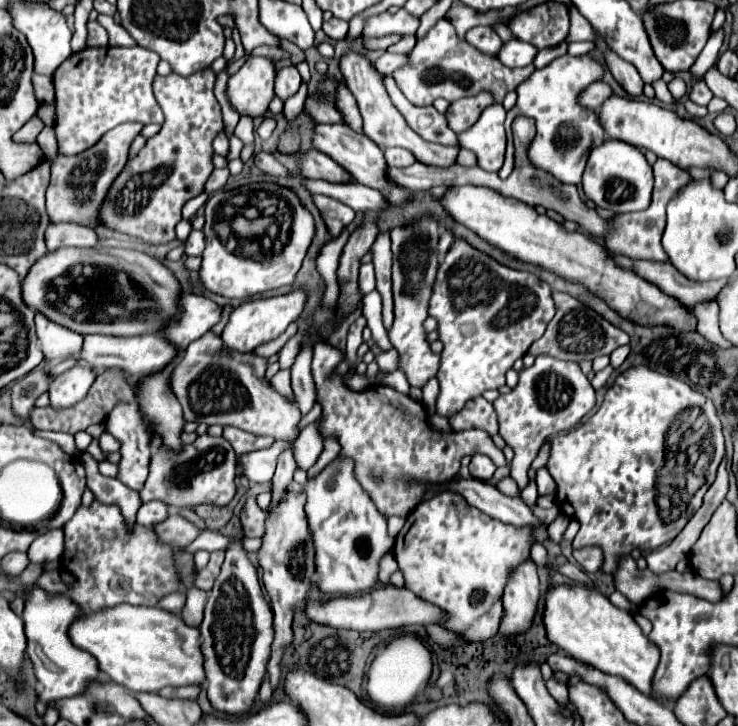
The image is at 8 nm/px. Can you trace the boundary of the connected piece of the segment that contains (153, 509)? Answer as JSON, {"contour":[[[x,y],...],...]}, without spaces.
{"contour":[[[151,500],[151,502],[145,502],[139,512],[137,512],[137,524],[143,524],[143,526],[155,526],[159,522],[163,522],[165,518],[169,516],[169,506],[165,506],[165,502],[157,502],[157,500]]]}

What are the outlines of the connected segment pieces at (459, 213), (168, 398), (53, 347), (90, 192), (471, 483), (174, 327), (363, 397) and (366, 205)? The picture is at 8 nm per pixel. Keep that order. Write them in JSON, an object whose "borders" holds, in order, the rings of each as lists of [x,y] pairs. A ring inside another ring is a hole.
{"borders":[[[[481,186],[449,188],[441,202],[457,222],[471,228],[489,244],[523,262],[541,266],[567,282],[591,290],[601,300],[605,300],[605,304],[609,304],[609,308],[613,308],[621,318],[629,318],[635,324],[649,326],[665,324],[679,332],[697,330],[697,318],[691,308],[687,308],[679,300],[673,300],[673,296],[665,296],[665,292],[661,292],[645,278],[637,276],[637,272],[619,266],[611,258],[609,250],[603,244],[597,244],[597,240],[589,240],[589,236],[585,236],[583,232],[567,232],[565,226],[557,224],[549,216],[537,214],[533,206],[513,198],[505,198],[499,192]]],[[[167,366],[163,372],[141,378],[139,382],[139,404],[143,414],[155,422],[153,430],[163,438],[163,446],[169,446],[173,450],[181,448],[181,430],[183,430],[183,416],[181,416],[181,404],[175,400],[175,396],[169,390],[169,374],[171,366]]],[[[37,312],[35,316],[35,326],[45,360],[65,360],[81,352],[81,334],[61,324],[53,324],[47,316],[41,316],[41,312]]],[[[121,124],[109,130],[95,146],[75,156],[57,156],[57,140],[51,126],[45,126],[37,136],[37,144],[41,146],[47,158],[53,158],[51,166],[51,184],[47,188],[47,214],[53,224],[73,222],[85,224],[89,228],[99,228],[101,220],[97,220],[97,212],[101,212],[101,204],[109,194],[113,180],[121,174],[127,164],[127,154],[133,138],[139,134],[141,124]]],[[[467,478],[467,480],[459,480],[459,482],[449,482],[443,488],[455,490],[459,494],[465,496],[465,500],[479,508],[481,512],[485,512],[491,518],[497,518],[505,524],[513,524],[513,526],[541,526],[541,522],[531,514],[531,510],[527,508],[527,504],[517,496],[505,496],[503,492],[499,492],[493,484],[483,482],[483,480],[475,480],[475,478]]],[[[181,294],[181,306],[183,314],[179,320],[173,320],[165,328],[165,336],[179,348],[187,348],[189,342],[203,336],[211,326],[215,326],[223,316],[223,306],[213,302],[207,296],[195,296],[195,294]]],[[[303,342],[293,366],[291,386],[295,402],[301,414],[307,414],[315,404],[321,406],[319,432],[323,438],[337,438],[341,444],[339,456],[351,456],[355,462],[357,482],[375,500],[377,509],[386,517],[407,517],[425,496],[425,484],[451,480],[465,456],[485,454],[491,456],[495,466],[507,466],[503,452],[493,444],[485,430],[463,432],[437,432],[429,426],[429,414],[425,406],[411,400],[409,394],[401,394],[389,386],[371,386],[361,392],[351,392],[343,384],[343,376],[335,372],[345,354],[333,348],[329,342],[317,342],[312,348]],[[313,374],[313,378],[312,378]],[[405,478],[405,484],[401,480]]],[[[301,180],[303,186],[311,194],[327,194],[355,212],[367,212],[367,210],[385,210],[385,200],[379,192],[373,192],[373,188],[365,188],[361,184],[329,184],[327,180]]]]}

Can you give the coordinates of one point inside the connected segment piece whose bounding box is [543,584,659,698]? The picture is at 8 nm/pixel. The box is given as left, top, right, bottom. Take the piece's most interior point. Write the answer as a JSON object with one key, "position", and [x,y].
{"position":[582,622]}

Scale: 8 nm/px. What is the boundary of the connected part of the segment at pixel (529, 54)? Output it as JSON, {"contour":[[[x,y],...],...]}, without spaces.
{"contour":[[[513,38],[509,42],[503,42],[501,50],[497,52],[497,58],[505,66],[509,66],[509,68],[521,68],[521,66],[531,64],[533,58],[535,58],[535,54],[537,54],[537,48],[535,46],[525,44],[525,42]]]}

